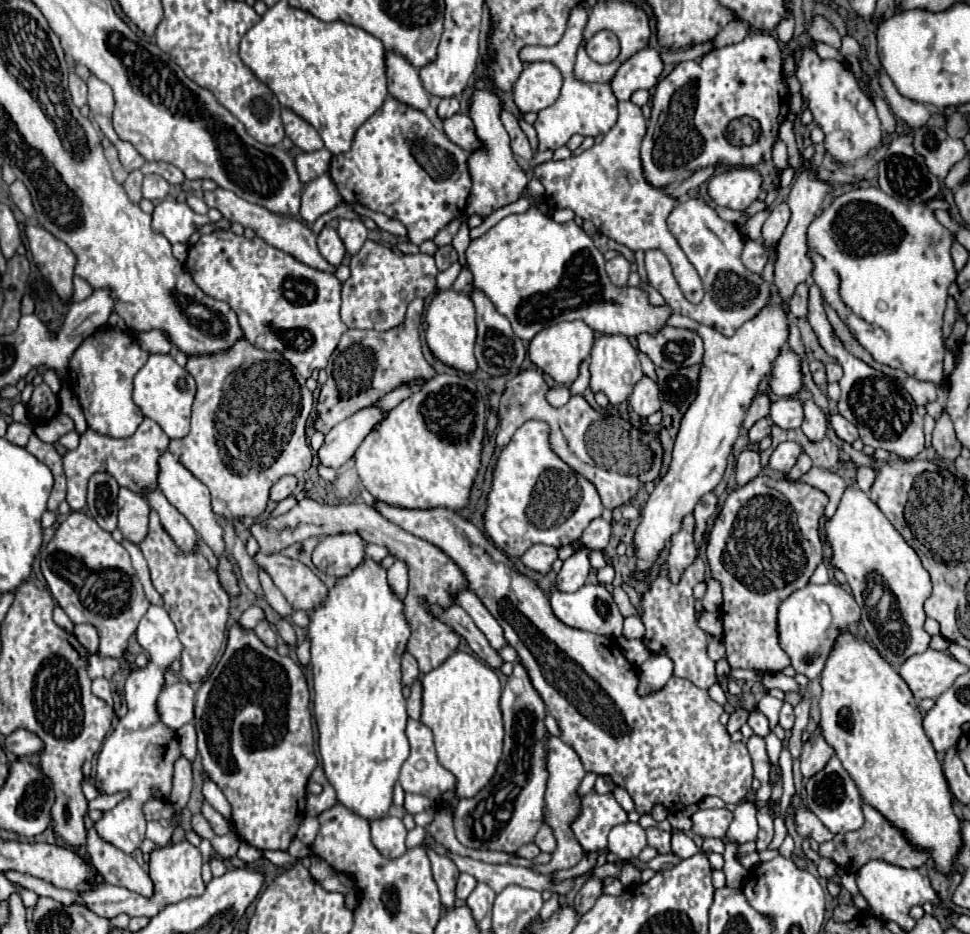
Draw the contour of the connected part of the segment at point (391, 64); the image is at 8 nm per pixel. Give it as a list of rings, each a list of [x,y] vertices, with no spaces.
[[[394,51],[386,53],[386,79],[388,79],[388,93],[392,97],[420,111],[428,107],[430,99],[426,89],[422,87],[416,67]]]

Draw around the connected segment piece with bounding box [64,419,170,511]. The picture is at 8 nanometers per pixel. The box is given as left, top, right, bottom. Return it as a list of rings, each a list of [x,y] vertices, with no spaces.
[[[144,419],[138,427],[138,431],[130,439],[110,439],[106,435],[98,435],[94,431],[86,431],[80,437],[80,447],[76,451],[68,451],[64,455],[64,471],[68,477],[68,505],[72,511],[82,511],[86,507],[86,483],[92,473],[96,471],[108,471],[116,477],[120,487],[128,487],[142,495],[142,487],[156,487],[158,477],[158,457],[166,451],[170,439],[160,429],[158,423],[152,419]]]

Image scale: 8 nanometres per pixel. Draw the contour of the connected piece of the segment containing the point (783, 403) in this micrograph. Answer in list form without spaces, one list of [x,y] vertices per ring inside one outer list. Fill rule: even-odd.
[[[784,397],[772,403],[770,413],[768,413],[772,425],[778,425],[780,429],[798,429],[804,413],[802,413],[802,403],[796,397]]]

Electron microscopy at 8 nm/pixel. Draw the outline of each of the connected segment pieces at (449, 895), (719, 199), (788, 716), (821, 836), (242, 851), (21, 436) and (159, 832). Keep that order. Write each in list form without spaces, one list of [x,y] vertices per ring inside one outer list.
[[[428,851],[428,857],[432,861],[432,873],[434,873],[434,881],[438,885],[440,891],[440,899],[444,909],[454,909],[454,889],[456,889],[456,879],[458,879],[458,869],[456,865],[442,855],[436,855],[432,851]]]
[[[734,169],[714,175],[708,183],[708,195],[720,207],[744,211],[760,195],[760,175],[754,169]]]
[[[784,703],[782,711],[780,711],[780,727],[784,731],[790,731],[794,725],[794,707],[790,703]]]
[[[794,797],[792,799],[792,809],[794,809],[794,823],[796,823],[796,829],[802,837],[812,837],[816,839],[818,843],[824,843],[824,841],[830,841],[834,835],[820,823],[820,819],[808,811],[800,797]]]
[[[245,842],[240,844],[237,851],[237,857],[246,863],[252,863],[260,858],[262,858],[263,852]]]
[[[12,421],[12,423],[8,425],[6,439],[8,439],[10,443],[14,443],[14,445],[20,445],[20,447],[24,447],[24,445],[28,443],[28,439],[30,439],[30,435],[32,435],[32,433],[34,433],[34,429],[32,429],[30,425]]]
[[[150,821],[148,829],[146,829],[146,837],[150,841],[154,841],[156,845],[168,845],[170,837],[172,837],[172,831],[166,829],[166,827],[162,827],[158,821]]]

